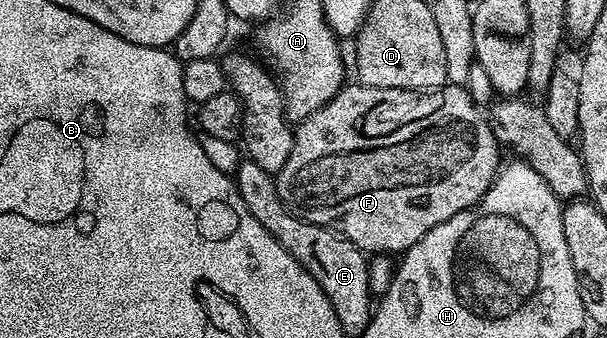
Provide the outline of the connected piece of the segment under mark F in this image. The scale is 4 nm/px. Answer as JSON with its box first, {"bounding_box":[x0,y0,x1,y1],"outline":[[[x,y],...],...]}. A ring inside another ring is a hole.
{"bounding_box":[276,82,500,254],"outline":[[[361,82],[347,83],[320,110],[316,110],[307,120],[297,125],[294,134],[292,154],[288,154],[288,162],[276,173],[279,196],[284,206],[292,215],[298,216],[308,223],[319,224],[320,227],[333,229],[346,240],[352,241],[356,247],[366,254],[401,254],[408,251],[428,230],[440,226],[440,222],[448,222],[456,214],[474,207],[480,197],[494,184],[500,171],[498,151],[500,145],[494,137],[491,121],[482,117],[480,109],[465,91],[465,87],[447,83],[441,88],[429,90],[411,90],[408,88],[373,88]]]}

